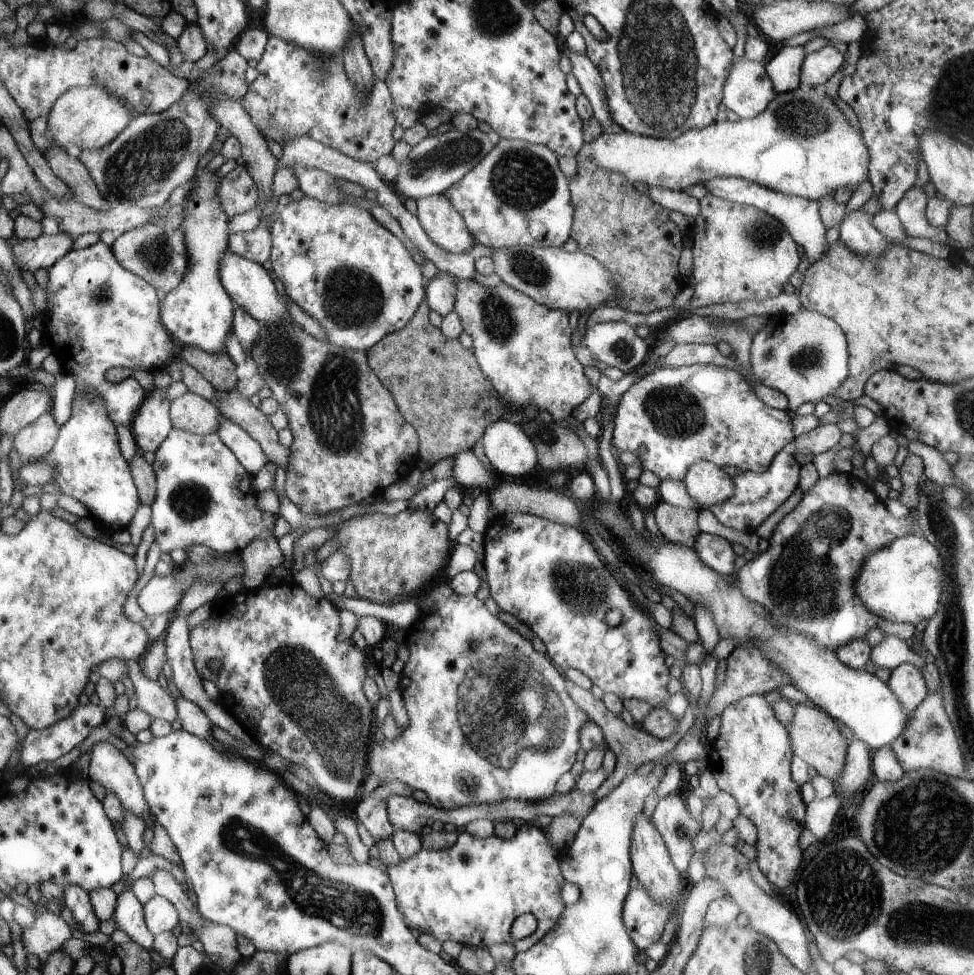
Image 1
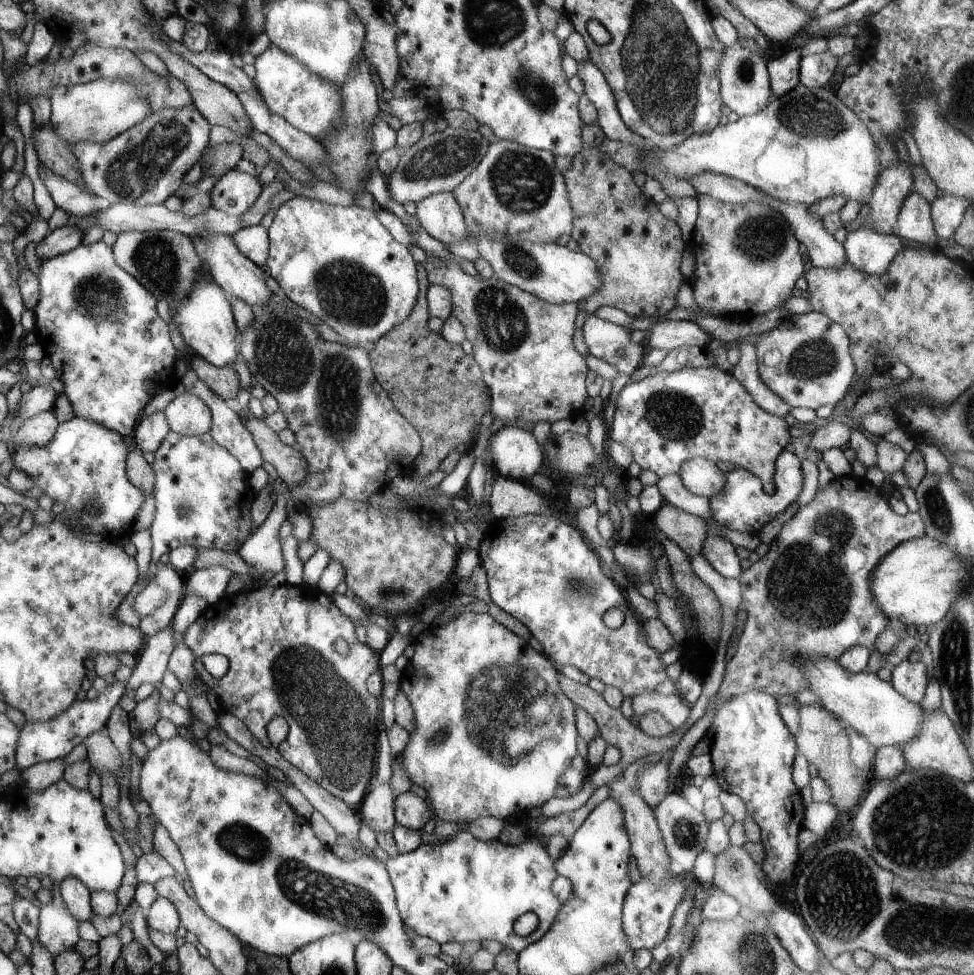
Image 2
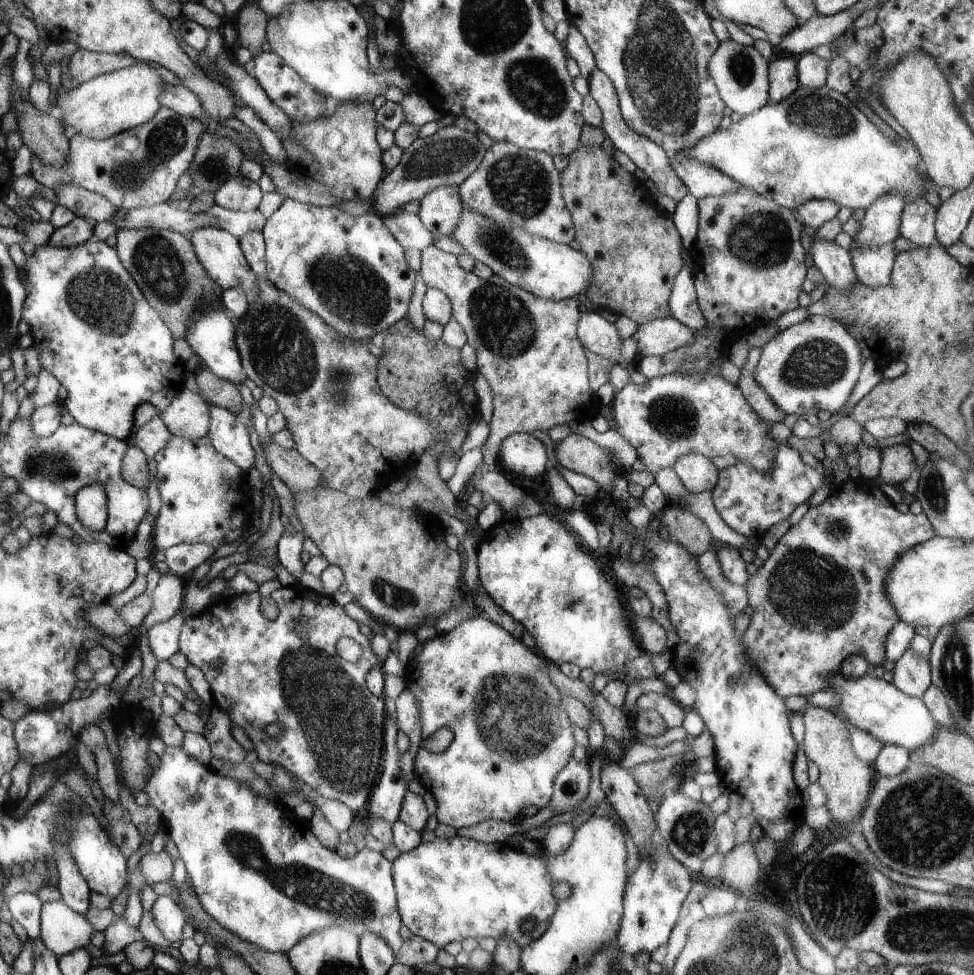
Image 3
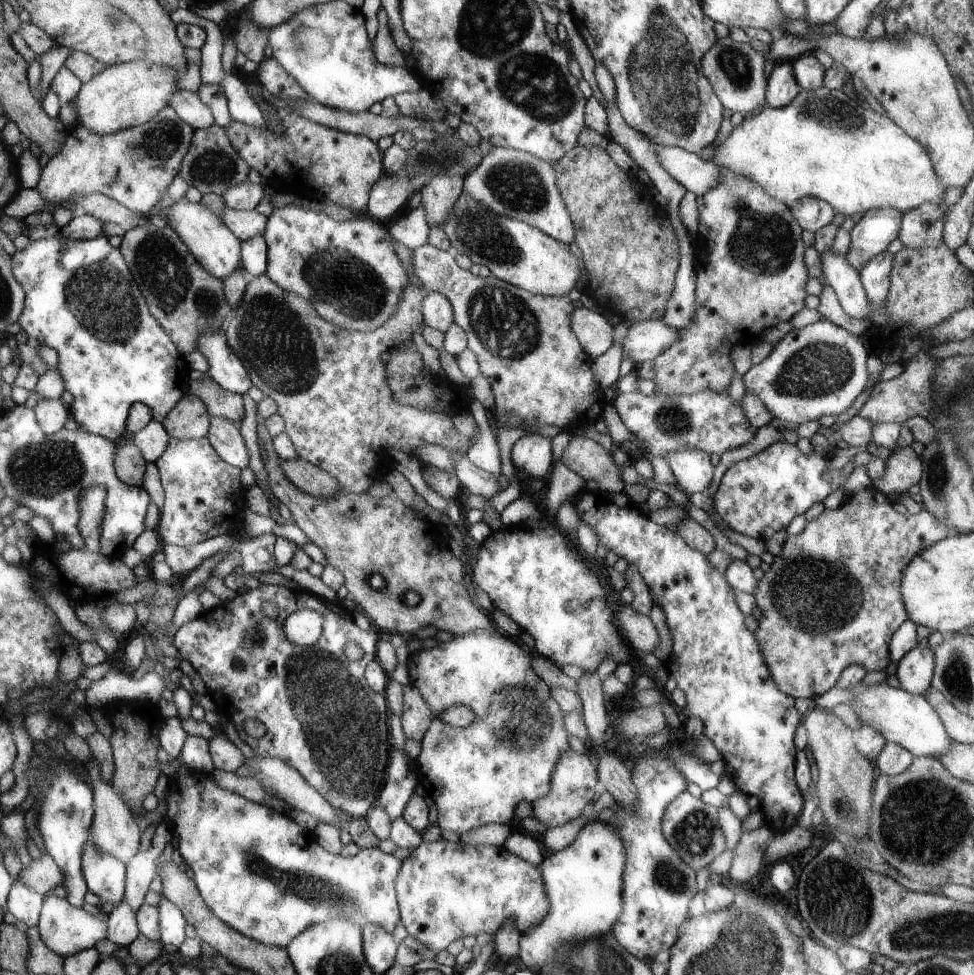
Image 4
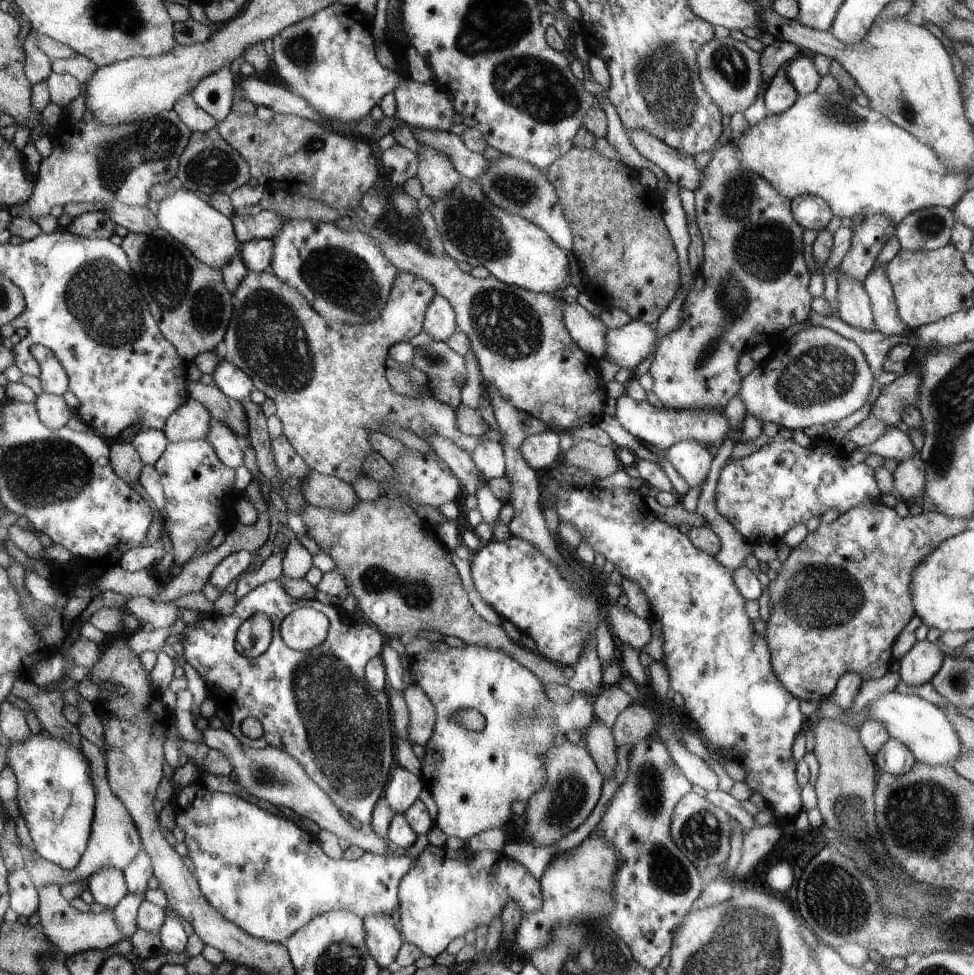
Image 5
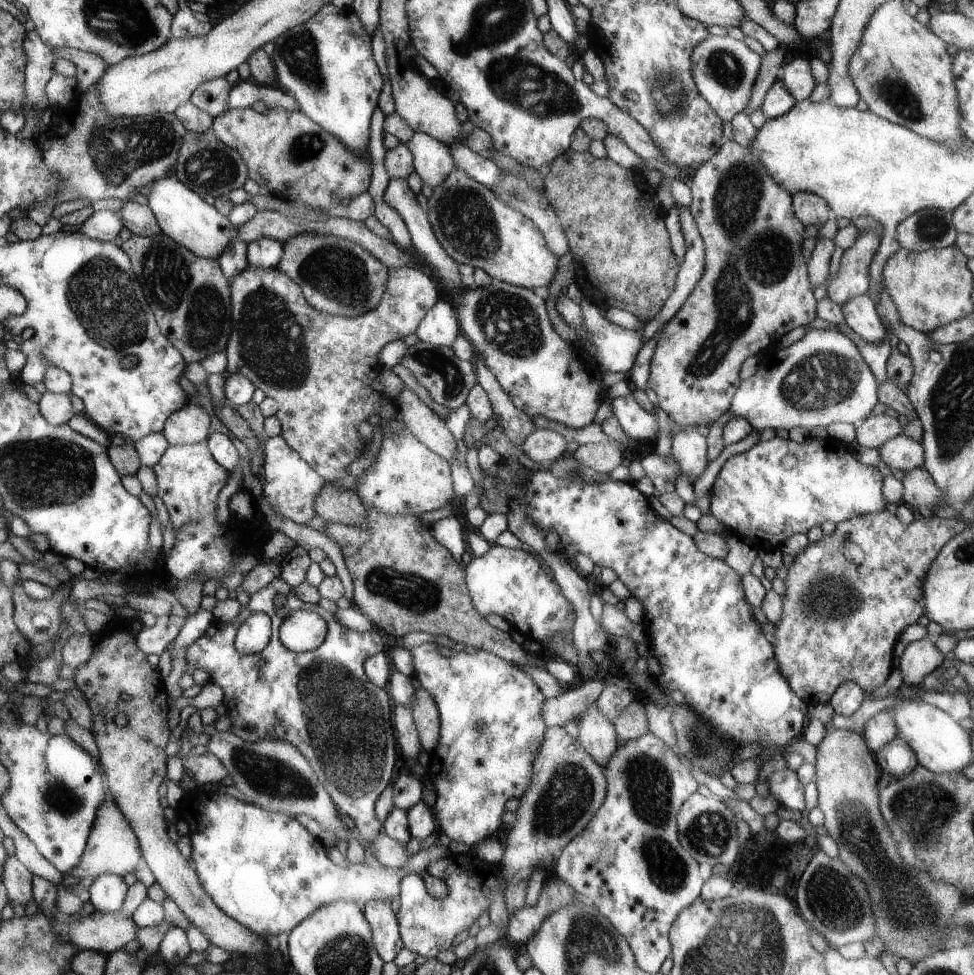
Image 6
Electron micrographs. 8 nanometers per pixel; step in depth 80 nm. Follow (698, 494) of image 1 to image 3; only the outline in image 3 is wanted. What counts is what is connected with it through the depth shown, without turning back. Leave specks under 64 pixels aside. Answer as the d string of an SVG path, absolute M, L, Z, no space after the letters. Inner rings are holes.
M698 453L678 458L672 469L684 486L693 493L712 490L719 481L719 470L712 463L712 459Z

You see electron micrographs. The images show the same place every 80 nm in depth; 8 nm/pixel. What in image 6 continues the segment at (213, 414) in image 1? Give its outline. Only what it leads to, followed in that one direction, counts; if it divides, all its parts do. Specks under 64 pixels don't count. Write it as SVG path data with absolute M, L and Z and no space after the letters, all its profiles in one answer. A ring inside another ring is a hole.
M190 403L174 413L161 434L169 444L186 445L206 441L210 435L210 416L198 403Z

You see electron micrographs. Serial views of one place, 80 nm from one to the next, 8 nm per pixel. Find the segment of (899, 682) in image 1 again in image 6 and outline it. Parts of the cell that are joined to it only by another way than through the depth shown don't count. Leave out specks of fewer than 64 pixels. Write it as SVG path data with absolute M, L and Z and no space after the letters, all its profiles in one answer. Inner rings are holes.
M925 637L907 644L896 665L902 672L904 683L914 688L922 685L926 677L935 670L944 669L946 660L935 644Z

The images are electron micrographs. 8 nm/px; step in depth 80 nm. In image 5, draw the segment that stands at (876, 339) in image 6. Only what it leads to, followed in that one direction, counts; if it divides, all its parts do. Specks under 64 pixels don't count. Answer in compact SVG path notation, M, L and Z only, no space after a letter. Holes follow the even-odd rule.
M842 272L838 273L838 311L839 318L856 330L876 332L870 296L863 284L854 282Z

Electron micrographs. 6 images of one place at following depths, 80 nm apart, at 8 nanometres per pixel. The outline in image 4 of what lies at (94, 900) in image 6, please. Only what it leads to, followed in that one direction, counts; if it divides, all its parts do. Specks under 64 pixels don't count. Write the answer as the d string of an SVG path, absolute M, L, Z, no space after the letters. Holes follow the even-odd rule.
M92 833L86 845L83 870L88 892L98 896L102 902L120 903L124 898L124 882L128 881L126 863L110 854L98 854L92 842Z

